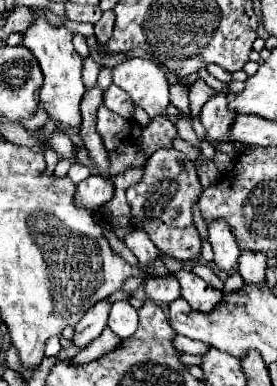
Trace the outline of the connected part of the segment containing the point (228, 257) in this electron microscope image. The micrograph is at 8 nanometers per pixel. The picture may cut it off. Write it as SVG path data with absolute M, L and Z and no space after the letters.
M217 220L209 224L209 242L213 246L215 264L223 272L231 272L237 264L241 250L237 250L237 242L233 242L233 234L229 234L229 226Z

